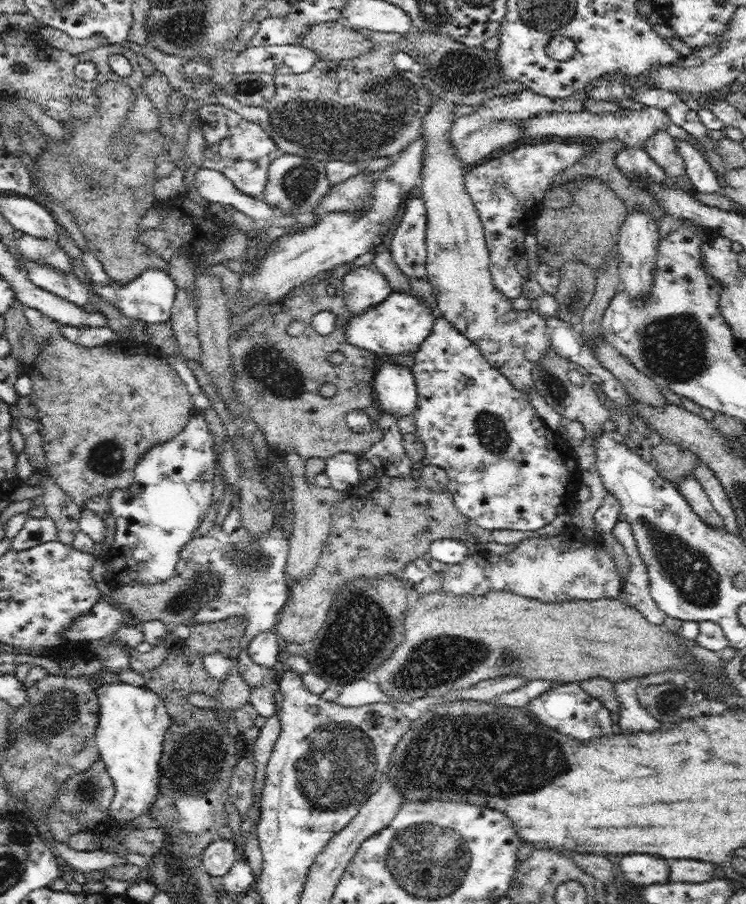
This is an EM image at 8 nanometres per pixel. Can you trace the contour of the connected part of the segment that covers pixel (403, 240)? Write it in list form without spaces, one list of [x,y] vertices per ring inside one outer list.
[[[416,195],[406,200],[401,221],[389,235],[388,249],[392,260],[408,277],[424,278],[426,274],[426,207]]]

